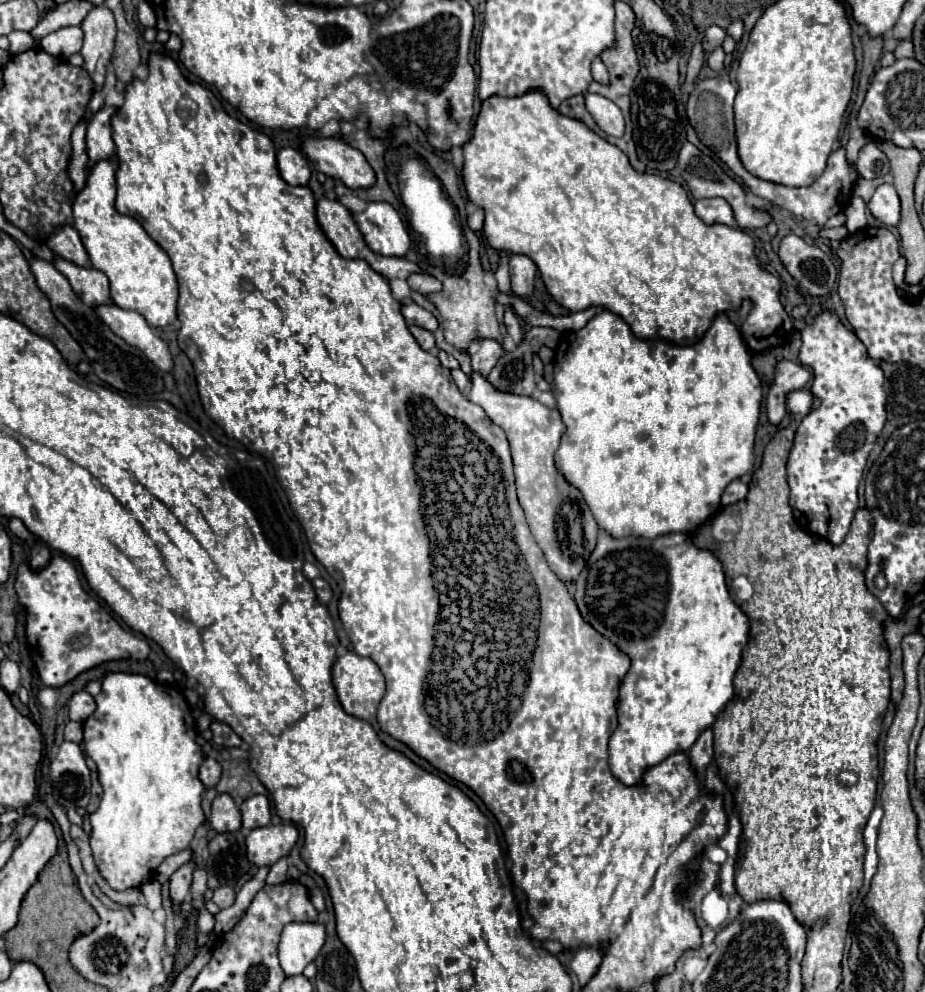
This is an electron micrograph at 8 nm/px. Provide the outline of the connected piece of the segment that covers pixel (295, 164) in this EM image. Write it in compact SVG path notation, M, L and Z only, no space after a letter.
M284 147L278 153L278 169L288 185L306 185L310 179L308 161L292 147Z

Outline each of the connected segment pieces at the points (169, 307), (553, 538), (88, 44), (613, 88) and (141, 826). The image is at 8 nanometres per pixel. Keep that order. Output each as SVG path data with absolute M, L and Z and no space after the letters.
M102 161L102 163L94 165L94 169L90 171L90 175L86 179L86 187L74 199L74 227L82 239L82 245L88 251L92 267L100 269L110 279L112 303L122 309L132 309L132 311L140 313L150 327L166 327L176 319L176 301L178 301L178 283L176 283L176 275L174 275L170 257L156 241L152 241L148 237L148 233L142 229L142 225L136 219L132 219L128 215L120 215L114 209L114 205L112 205L114 197L116 197L114 173L116 173L114 161Z
M472 373L472 393L468 399L480 405L486 415L504 429L514 459L514 475L518 487L518 501L526 513L530 531L546 555L550 569L564 585L576 583L586 559L592 555L598 537L598 525L582 499L582 493L566 483L554 465L554 451L560 445L564 423L556 409L544 407L534 397L518 397L496 391L490 381Z
M94 7L82 23L84 45L80 55L84 57L82 69L94 79L94 91L100 91L106 79L106 69L114 51L116 23L108 7Z
M616 1L614 3L614 9L616 9L616 47L612 49L606 49L602 57L602 61L606 63L606 67L610 69L610 83L608 85L600 85L600 83L592 83L588 87L590 93L598 93L610 101L614 101L622 111L624 111L624 117L626 121L630 123L630 91L634 87L634 79L638 75L638 57L636 57L636 49L634 49L634 41L632 41L632 29L634 29L634 23L636 23L636 15L634 11L622 3L622 1Z
M108 673L102 681L102 693L96 697L96 713L84 721L84 751L94 759L104 789L100 807L90 815L94 863L112 889L140 887L154 877L154 871L166 857L190 845L196 829L206 819L200 807L205 786L198 779L202 749L196 743L194 717L178 689L156 685L144 675Z

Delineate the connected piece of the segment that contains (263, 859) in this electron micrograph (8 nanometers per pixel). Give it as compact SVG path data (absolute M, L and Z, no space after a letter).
M266 825L252 829L246 835L246 857L250 863L264 867L274 865L286 857L298 841L298 829L294 825Z

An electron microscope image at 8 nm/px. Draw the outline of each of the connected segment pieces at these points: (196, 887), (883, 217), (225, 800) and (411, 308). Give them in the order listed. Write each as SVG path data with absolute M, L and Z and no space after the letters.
M194 867L194 883L192 883L192 901L200 901L206 891L206 871L200 867Z
M880 185L870 197L868 209L884 227L894 227L900 221L900 199L894 185Z
M218 795L212 803L212 815L210 815L210 825L214 827L216 833L226 833L226 831L240 831L240 811L234 805L230 795Z
M416 303L402 305L402 315L404 315L404 319L406 319L408 325L418 325L418 327L424 327L428 331L434 331L438 327L436 317L430 311L426 311L424 307L416 305Z

